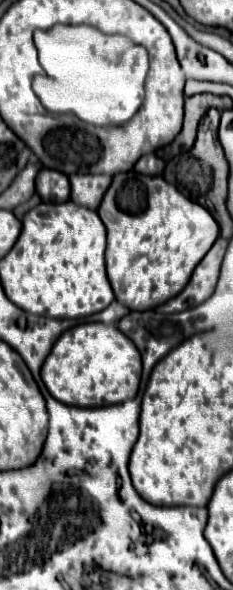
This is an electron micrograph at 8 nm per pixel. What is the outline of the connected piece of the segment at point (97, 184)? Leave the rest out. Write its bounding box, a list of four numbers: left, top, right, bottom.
[70,174,112,210]

